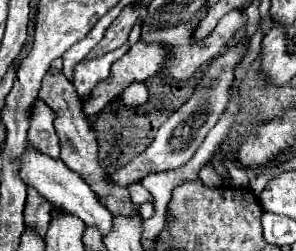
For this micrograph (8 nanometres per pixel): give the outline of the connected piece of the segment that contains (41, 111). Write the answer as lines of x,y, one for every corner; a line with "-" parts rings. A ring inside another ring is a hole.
36,100
34,108
30,110
30,128
28,128
28,144
48,156
60,156
60,138
54,128
56,112
44,102

